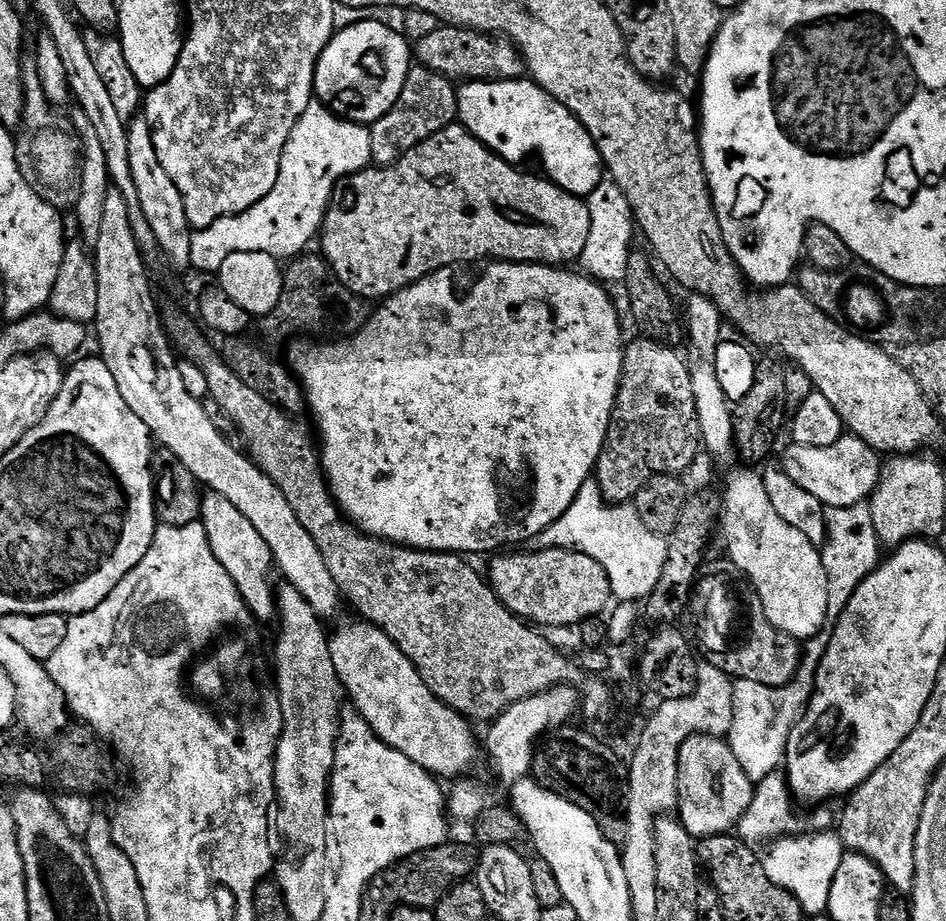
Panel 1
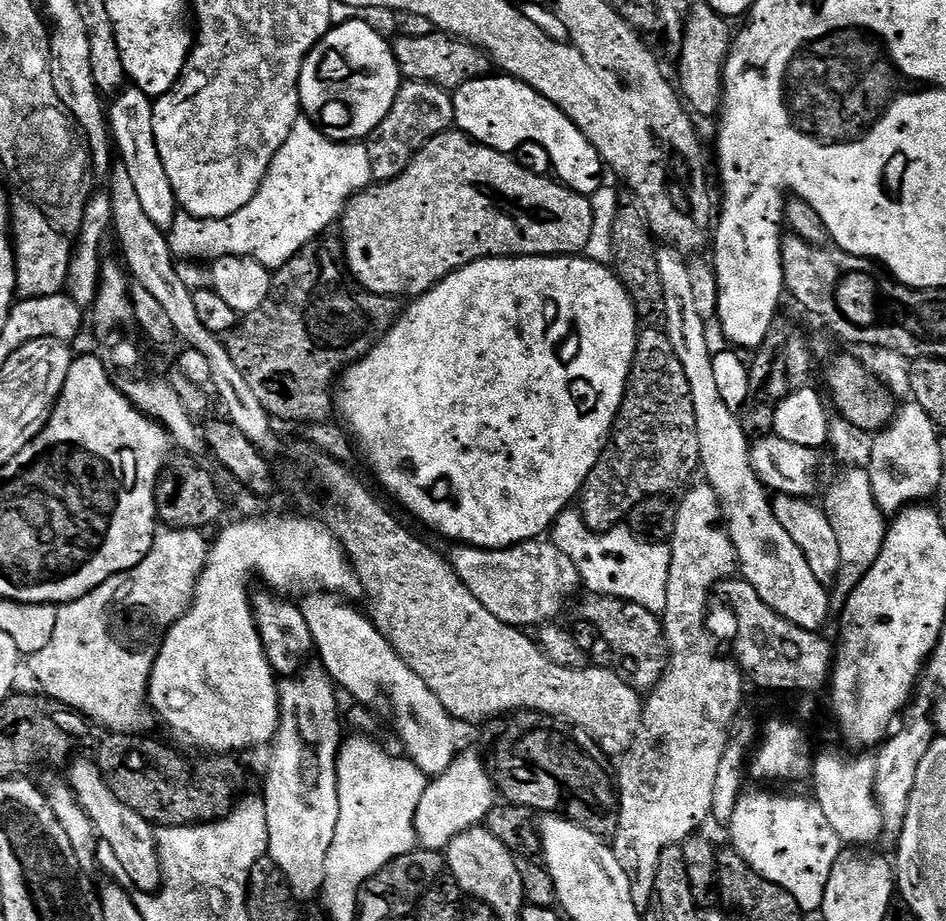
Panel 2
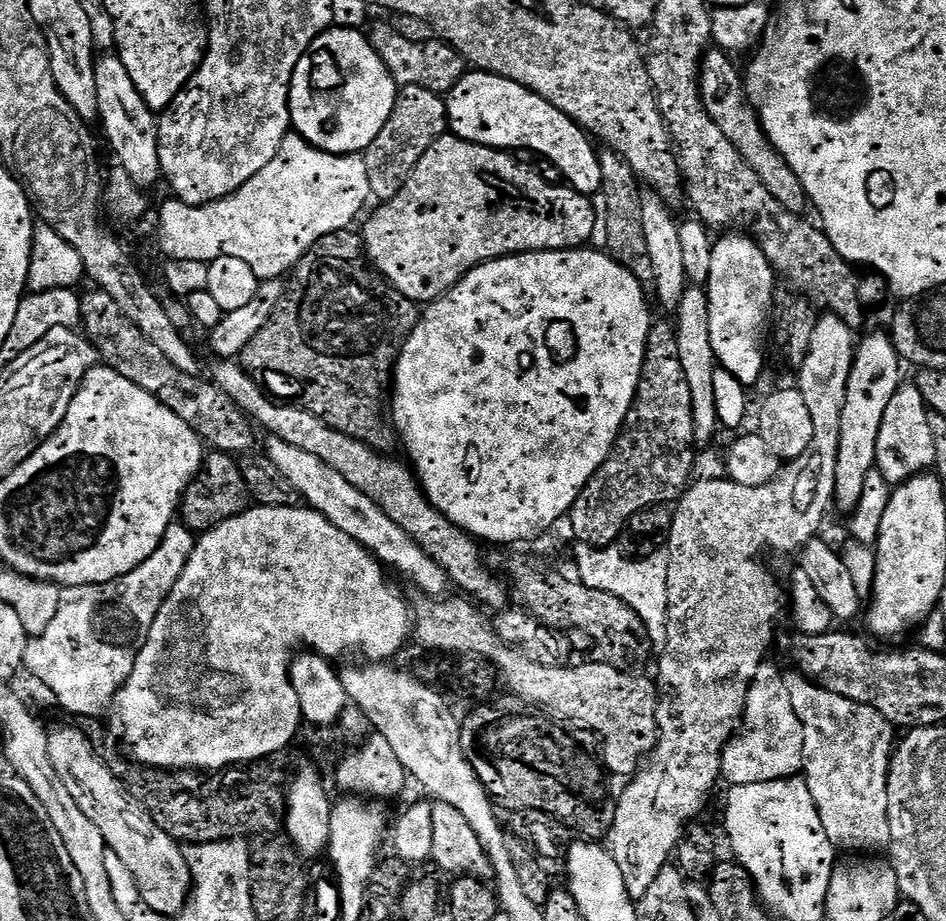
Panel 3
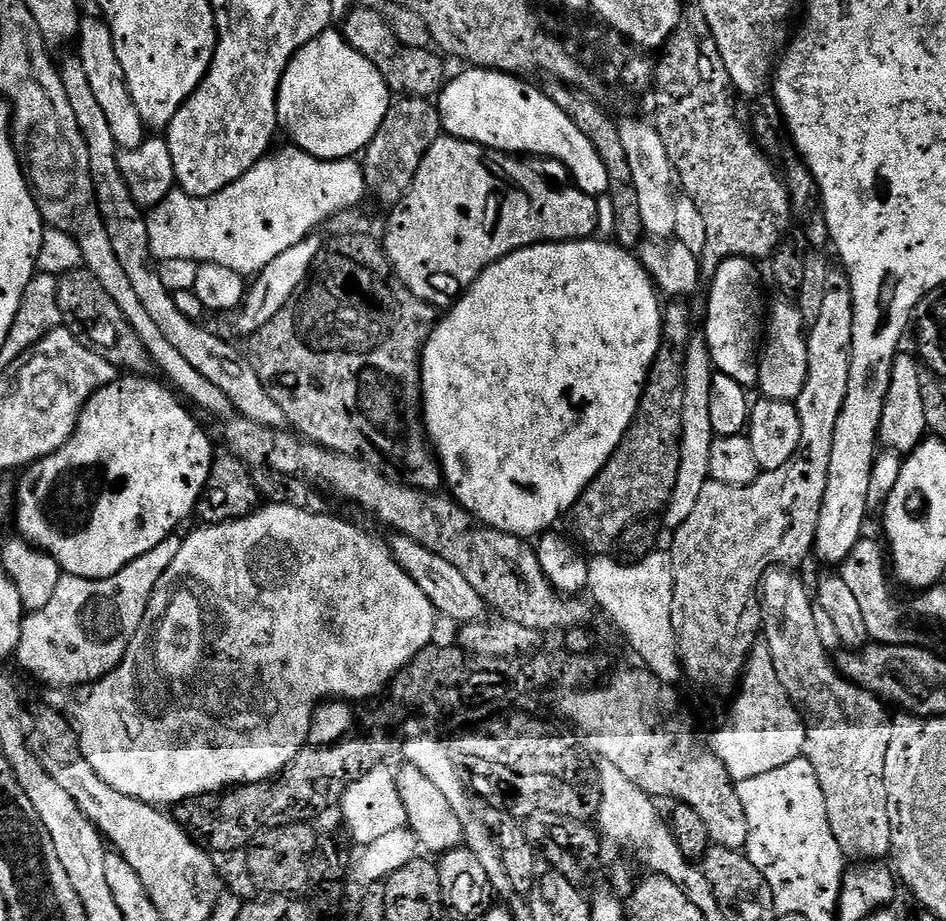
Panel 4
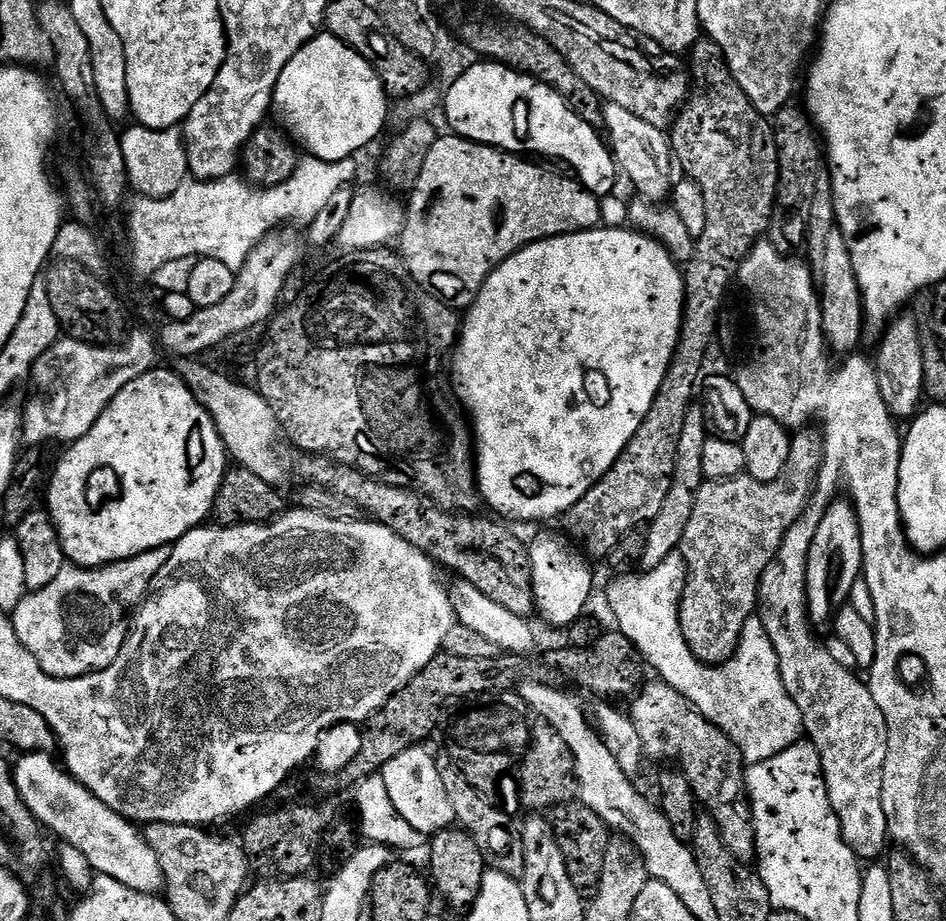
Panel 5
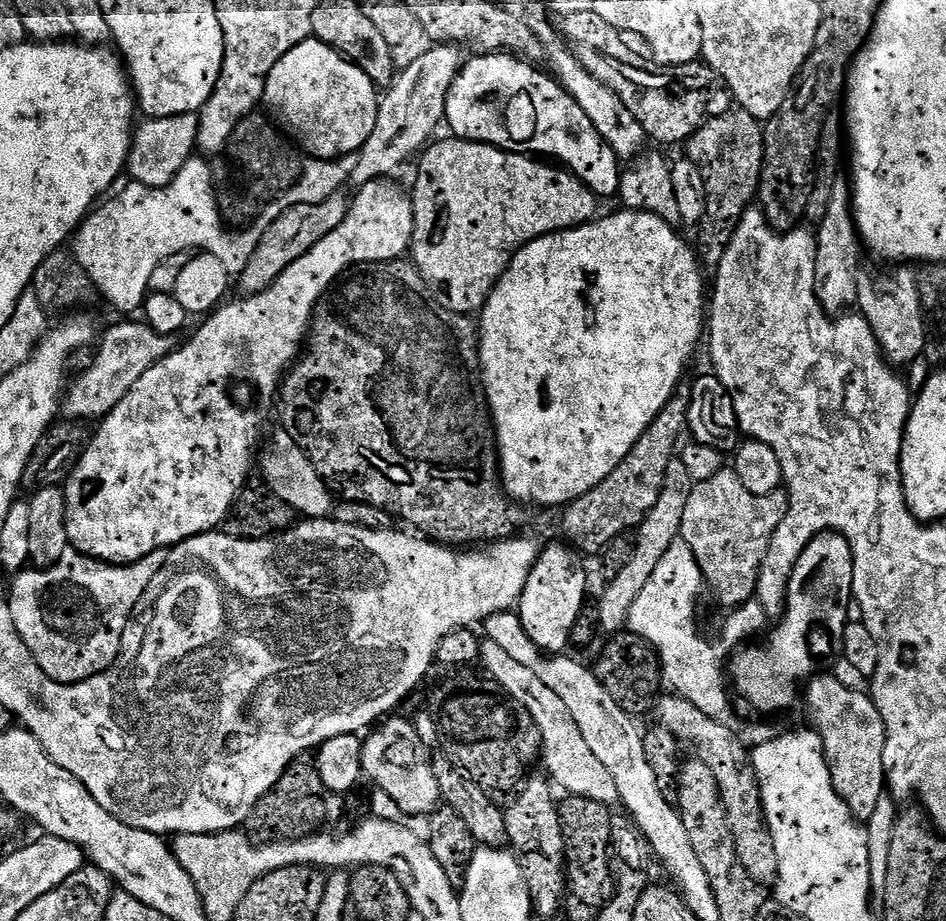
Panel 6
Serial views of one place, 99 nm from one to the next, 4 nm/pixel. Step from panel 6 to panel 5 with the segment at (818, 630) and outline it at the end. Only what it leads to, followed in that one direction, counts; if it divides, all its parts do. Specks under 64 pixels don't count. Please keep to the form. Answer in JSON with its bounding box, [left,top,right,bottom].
[806,498,864,630]

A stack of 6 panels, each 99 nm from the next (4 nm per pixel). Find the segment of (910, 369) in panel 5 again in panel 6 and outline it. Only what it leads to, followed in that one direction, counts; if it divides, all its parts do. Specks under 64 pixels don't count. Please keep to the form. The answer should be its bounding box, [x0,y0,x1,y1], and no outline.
[858,266,929,366]

